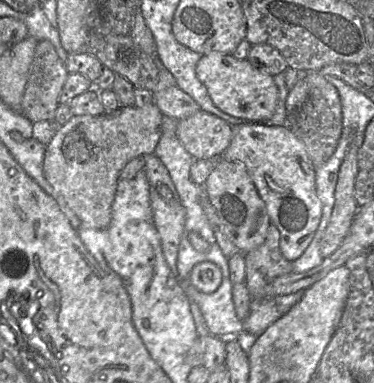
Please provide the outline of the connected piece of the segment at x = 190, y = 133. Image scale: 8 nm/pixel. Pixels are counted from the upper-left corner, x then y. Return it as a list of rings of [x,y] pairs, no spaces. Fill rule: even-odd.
[[[201,109],[178,120],[177,137],[195,161],[221,157],[232,136],[231,124]]]

